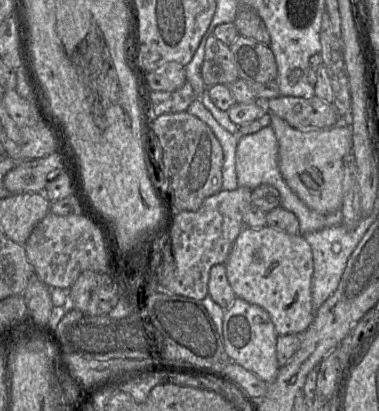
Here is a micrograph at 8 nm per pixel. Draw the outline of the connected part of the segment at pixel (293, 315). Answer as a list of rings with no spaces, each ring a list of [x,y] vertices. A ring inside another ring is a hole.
[[[268,226],[245,227],[236,238],[225,262],[226,275],[236,297],[264,308],[278,336],[302,335],[312,323],[311,280],[313,254],[304,236]]]

